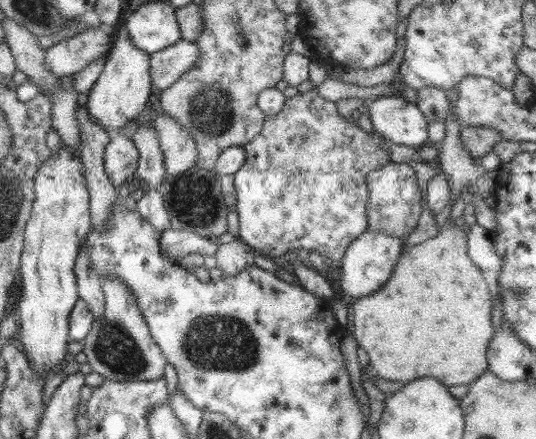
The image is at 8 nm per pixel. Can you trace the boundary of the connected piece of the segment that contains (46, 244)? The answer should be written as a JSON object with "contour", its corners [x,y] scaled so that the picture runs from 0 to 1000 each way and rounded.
{"contour":[[[116,328],[114,339],[95,351],[93,360],[76,376],[65,401],[58,494],[45,519],[45,560],[34,606],[39,626],[39,674],[35,674],[35,715],[39,718],[39,752],[32,761],[32,784],[43,797],[50,825],[63,847],[84,852],[84,859],[99,838],[116,834],[118,815],[127,804],[129,724],[140,690],[149,681],[140,642],[136,608],[153,560],[159,558],[162,533],[172,524],[170,476],[166,476],[166,426],[155,399],[153,369],[149,367],[149,339],[134,342],[131,333]]]}

